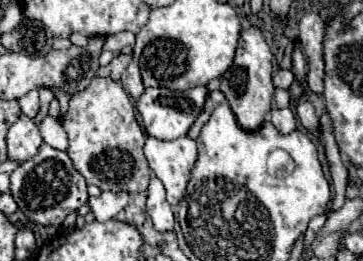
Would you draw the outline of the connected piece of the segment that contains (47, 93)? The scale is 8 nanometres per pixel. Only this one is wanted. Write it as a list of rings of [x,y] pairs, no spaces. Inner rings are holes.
[[[40,88],[40,112],[36,116],[36,124],[40,124],[40,120],[48,114],[48,104],[50,100],[54,100],[54,92],[52,88]]]

